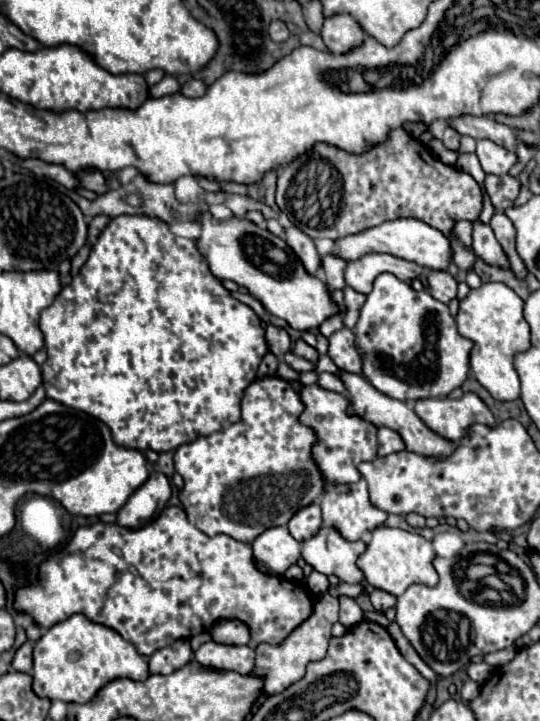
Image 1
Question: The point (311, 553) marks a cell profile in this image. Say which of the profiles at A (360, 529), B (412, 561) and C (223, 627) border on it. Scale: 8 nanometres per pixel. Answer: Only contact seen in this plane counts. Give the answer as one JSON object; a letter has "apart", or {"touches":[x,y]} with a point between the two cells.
{"A":{"touches":[341,534]},"B":{"touches":[359,558]},"C":"apart"}

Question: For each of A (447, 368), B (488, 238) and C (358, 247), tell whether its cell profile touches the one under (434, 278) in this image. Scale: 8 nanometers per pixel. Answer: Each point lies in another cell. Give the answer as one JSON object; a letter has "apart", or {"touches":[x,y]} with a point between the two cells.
{"A":{"touches":[437,299]},"B":"apart","C":{"touches":[436,269]}}

